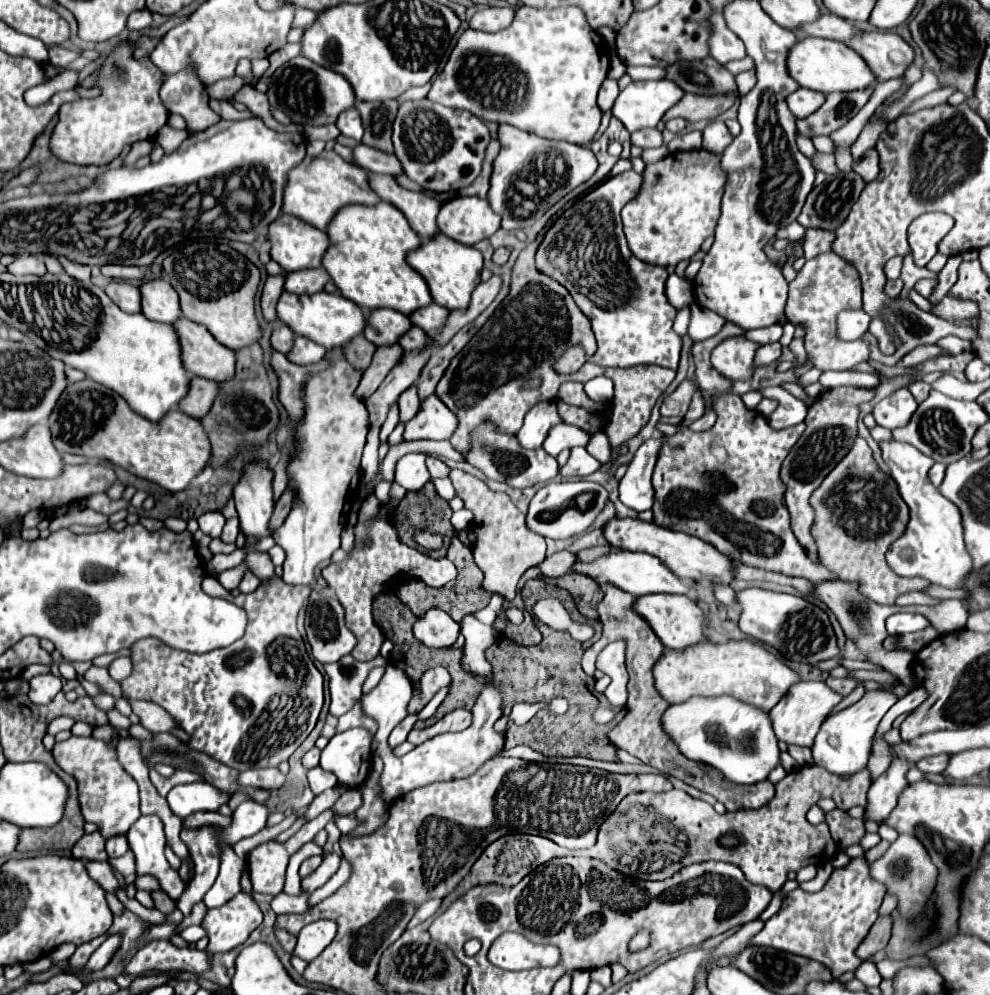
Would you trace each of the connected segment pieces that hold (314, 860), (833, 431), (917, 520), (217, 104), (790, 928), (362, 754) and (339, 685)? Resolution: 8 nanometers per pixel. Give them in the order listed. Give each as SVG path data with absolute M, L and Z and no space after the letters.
M312 856L312 858L304 860L304 862L302 862L302 866L300 866L300 876L302 876L302 878L306 878L308 874L312 874L312 872L320 866L320 862L322 862L322 856Z
M839 386L826 390L810 408L806 416L806 432L792 446L790 454L782 464L782 482L786 484L786 506L792 518L792 532L802 542L802 546L816 546L812 540L812 522L814 510L810 506L812 490L816 490L828 472L846 456L854 438L856 438L856 420L858 420L858 404L868 402L875 396L874 389Z
M894 438L880 442L880 450L884 462L890 466L890 476L900 488L900 496L910 508L910 522L906 532L896 542L892 542L886 552L888 566L898 576L920 576L944 588L962 588L974 570L974 564L964 544L964 526L958 506L944 498L936 486L930 486L928 470L934 460L918 452L914 446Z
M210 99L209 106L225 120L241 120L254 116L254 114L248 109L238 111L233 107L233 104L227 100Z
M854 858L848 866L832 872L826 886L816 892L804 892L796 888L788 894L778 914L774 914L762 932L752 938L752 946L770 946L782 952L792 952L804 958L826 964L834 976L852 972L860 966L856 948L868 936L872 924L878 920L878 910L886 896L886 886L870 876L868 860Z
M346 730L330 738L322 750L320 766L338 776L338 784L358 788L370 770L372 734L368 730Z
M386 638L383 642L380 654L370 662L360 662L352 656L344 656L336 664L326 664L324 670L330 678L330 712L336 716L342 716L348 712L356 702L362 698L362 684L368 678L368 672L376 666L386 666L386 658L393 648L393 643Z

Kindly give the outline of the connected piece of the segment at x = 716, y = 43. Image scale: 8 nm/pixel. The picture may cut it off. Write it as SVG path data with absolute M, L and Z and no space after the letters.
M714 10L710 14L708 48L710 48L710 56L714 60L718 60L720 64L740 60L746 56L744 42L740 42L740 38L736 38L736 34L732 34L732 30L728 30L728 26L724 22L724 12L720 12L720 10Z

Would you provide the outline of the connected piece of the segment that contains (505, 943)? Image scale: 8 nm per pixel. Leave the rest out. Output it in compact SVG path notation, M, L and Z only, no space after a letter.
M506 932L490 946L488 960L502 970L556 966L560 962L560 950L556 946L534 944L518 932Z

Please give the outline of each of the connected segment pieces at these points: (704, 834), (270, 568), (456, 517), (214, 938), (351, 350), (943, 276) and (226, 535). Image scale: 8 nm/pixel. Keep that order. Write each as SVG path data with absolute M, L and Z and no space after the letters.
M810 764L790 772L782 782L778 782L776 796L766 806L726 814L716 814L710 804L688 796L684 790L670 790L662 794L638 792L626 796L616 812L610 814L608 822L600 828L598 844L588 854L606 860L622 874L642 880L664 880L682 868L704 860L732 862L742 868L748 882L766 886L770 892L778 892L790 870L796 872L810 862L820 866L838 854L838 844L832 840L828 826L812 826L806 820L806 812L820 798L832 798L836 807L844 811L852 806L866 808L866 792L870 784L872 774L868 768L850 778L842 778L822 766Z
M252 552L246 556L246 564L254 570L254 574L262 580L262 578L272 578L275 572L275 566L270 562L270 558L266 554L258 554L258 552Z
M462 508L462 510L458 510L458 512L452 514L452 526L454 526L456 530L470 526L470 522L472 522L472 512L466 510L466 508Z
M238 892L220 908L206 912L202 928L208 932L208 954L222 954L246 942L250 932L262 924L262 912L248 892Z
M364 336L356 338L356 342L348 342L348 348L344 348L344 356L348 360L348 364L360 372L364 372L370 362L372 362L372 354L376 352L376 346L372 342L368 342Z
M950 256L946 266L938 272L938 286L936 286L936 292L930 298L932 304L938 304L948 294L948 290L956 284L956 272L958 272L960 262L962 262L962 256Z
M230 518L230 520L226 520L226 526L224 526L224 532L222 532L220 540L222 540L222 542L228 542L228 544L232 544L232 542L236 542L238 534L240 534L238 518Z

